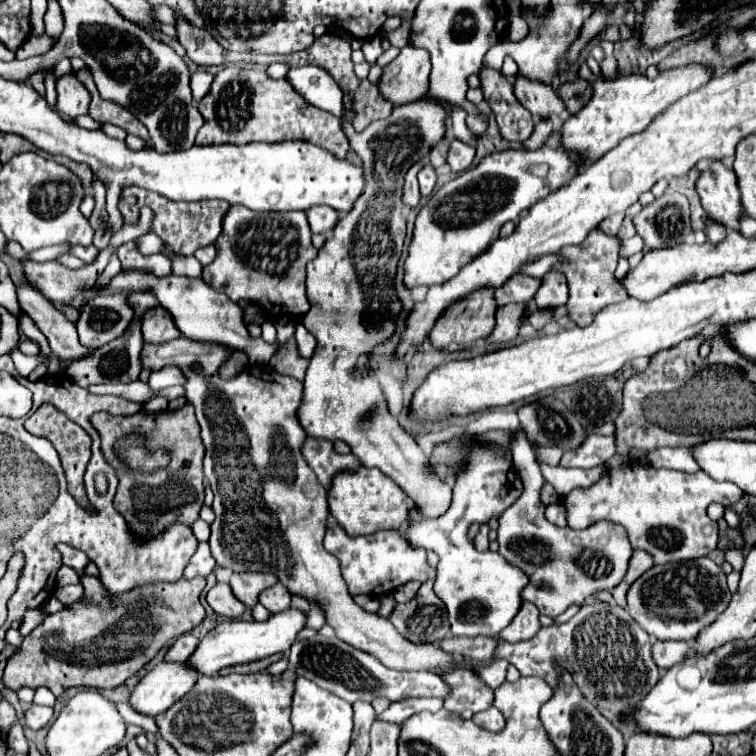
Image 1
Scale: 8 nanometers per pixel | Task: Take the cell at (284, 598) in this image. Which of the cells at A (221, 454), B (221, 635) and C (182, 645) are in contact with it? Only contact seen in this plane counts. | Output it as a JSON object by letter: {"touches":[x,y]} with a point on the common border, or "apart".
{"A":{"touches":[286,587]},"B":{"touches":[280,611]},"C":"apart"}

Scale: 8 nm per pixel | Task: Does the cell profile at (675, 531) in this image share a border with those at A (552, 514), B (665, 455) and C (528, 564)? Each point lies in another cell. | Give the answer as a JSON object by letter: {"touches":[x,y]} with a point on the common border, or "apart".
{"A":{"touches":[562,504]},"B":{"touches":[674,469]},"C":{"touches":[608,521]}}

